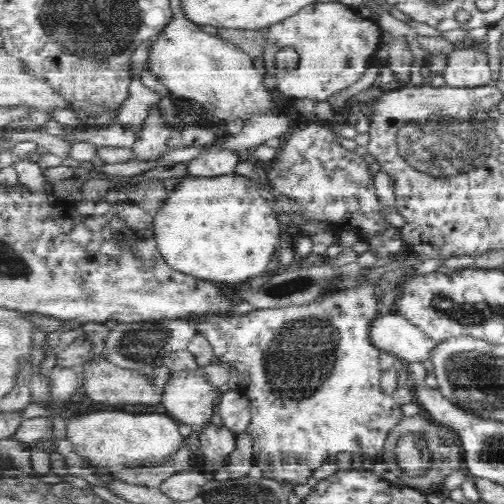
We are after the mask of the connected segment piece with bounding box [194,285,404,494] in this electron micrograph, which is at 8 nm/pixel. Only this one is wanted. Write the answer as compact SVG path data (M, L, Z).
M362 285L351 291L340 291L339 293L319 298L318 302L313 302L310 306L257 309L245 315L228 318L228 320L220 317L219 320L204 321L202 325L194 325L196 332L203 334L209 340L213 348L214 358L216 357L220 364L228 362L239 373L242 383L239 390L251 403L251 421L243 430L243 433L249 437L250 442L253 444L254 464L260 468L262 478L281 482L283 485L280 484L280 486L287 494L293 491L292 486L294 484L306 484L308 478L320 466L328 464L328 456L334 456L334 454L340 452L350 452L352 454L362 454L362 458L366 462L378 461L388 434L404 417L401 406L396 405L391 396L385 395L381 390L379 382L382 372L378 360L380 360L382 352L372 346L372 343L368 340L368 328L370 328L368 324L372 322L372 318L377 313L380 313L377 309L380 307L377 302L378 299L374 297L373 288L370 285Z

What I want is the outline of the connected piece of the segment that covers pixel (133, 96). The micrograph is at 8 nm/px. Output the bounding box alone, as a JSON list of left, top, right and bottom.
[114,76,161,130]

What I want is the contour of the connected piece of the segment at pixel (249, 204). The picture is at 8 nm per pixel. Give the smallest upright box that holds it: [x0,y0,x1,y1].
[153,175,287,284]

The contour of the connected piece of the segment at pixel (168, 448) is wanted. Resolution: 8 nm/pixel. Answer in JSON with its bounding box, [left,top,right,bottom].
[64,410,184,471]

